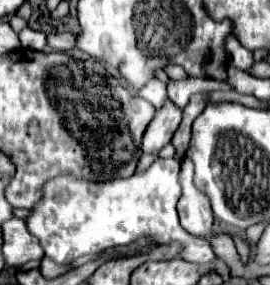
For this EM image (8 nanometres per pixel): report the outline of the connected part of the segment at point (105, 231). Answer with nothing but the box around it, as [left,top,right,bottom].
[25,159,215,263]

